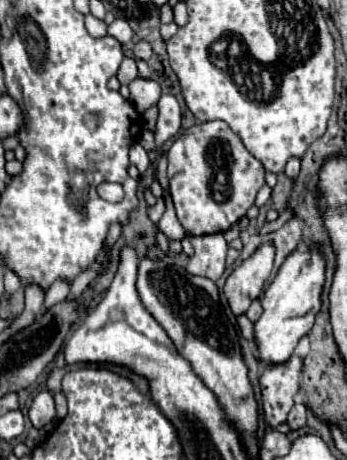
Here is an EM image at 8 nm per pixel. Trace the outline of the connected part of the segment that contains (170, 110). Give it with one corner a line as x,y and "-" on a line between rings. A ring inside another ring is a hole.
169,92
161,94
157,108
159,108
159,120
157,120
155,129
156,147
155,150
148,152
151,163
154,162
163,144
169,138
173,138
181,128
181,108
179,108
179,102
173,94
169,94

